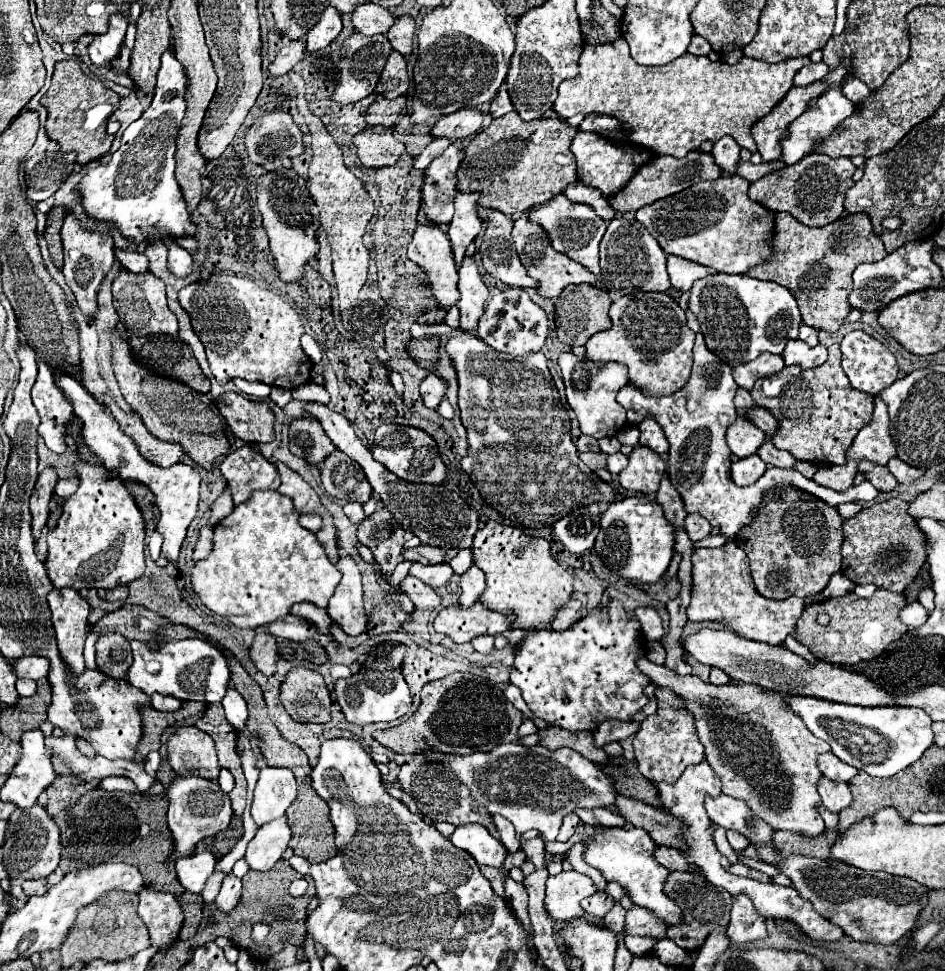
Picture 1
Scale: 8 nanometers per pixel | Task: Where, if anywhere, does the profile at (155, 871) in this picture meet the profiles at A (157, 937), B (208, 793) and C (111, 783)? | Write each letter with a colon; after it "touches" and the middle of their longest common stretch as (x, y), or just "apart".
A: touches (183, 914)
B: touches (170, 832)
C: touches (116, 790)

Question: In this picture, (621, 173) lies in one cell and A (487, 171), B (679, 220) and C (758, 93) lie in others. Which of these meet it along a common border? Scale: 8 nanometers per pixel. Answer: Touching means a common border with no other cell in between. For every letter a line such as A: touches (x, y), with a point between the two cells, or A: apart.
A: touches (573, 155)
B: apart
C: touches (643, 146)

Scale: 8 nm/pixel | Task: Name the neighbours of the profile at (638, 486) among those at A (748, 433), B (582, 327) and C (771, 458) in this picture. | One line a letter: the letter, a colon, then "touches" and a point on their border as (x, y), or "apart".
A: apart
B: apart
C: apart

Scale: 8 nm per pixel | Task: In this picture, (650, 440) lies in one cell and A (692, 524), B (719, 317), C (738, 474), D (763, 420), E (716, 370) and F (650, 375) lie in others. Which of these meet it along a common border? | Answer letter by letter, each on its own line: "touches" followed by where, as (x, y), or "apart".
A: apart
B: apart
C: apart
D: apart
E: touches (659, 424)
F: apart

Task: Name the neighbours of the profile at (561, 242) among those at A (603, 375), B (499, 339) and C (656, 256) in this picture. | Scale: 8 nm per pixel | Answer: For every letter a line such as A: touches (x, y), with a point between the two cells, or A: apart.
A: apart
B: apart
C: touches (598, 251)

